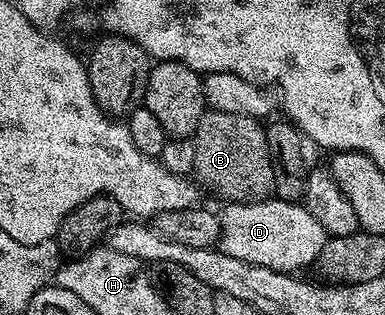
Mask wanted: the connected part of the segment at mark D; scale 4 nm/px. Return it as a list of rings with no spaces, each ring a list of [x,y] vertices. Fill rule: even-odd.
[[[269,199],[267,201],[241,201],[239,203],[228,203],[223,206],[224,213],[220,218],[220,240],[219,248],[226,255],[234,255],[234,259],[242,259],[251,265],[258,267],[270,267],[279,273],[295,274],[296,269],[303,265],[315,266],[317,258],[320,257],[322,247],[327,243],[329,235],[318,219],[305,208],[303,204],[295,201],[282,201]]]

